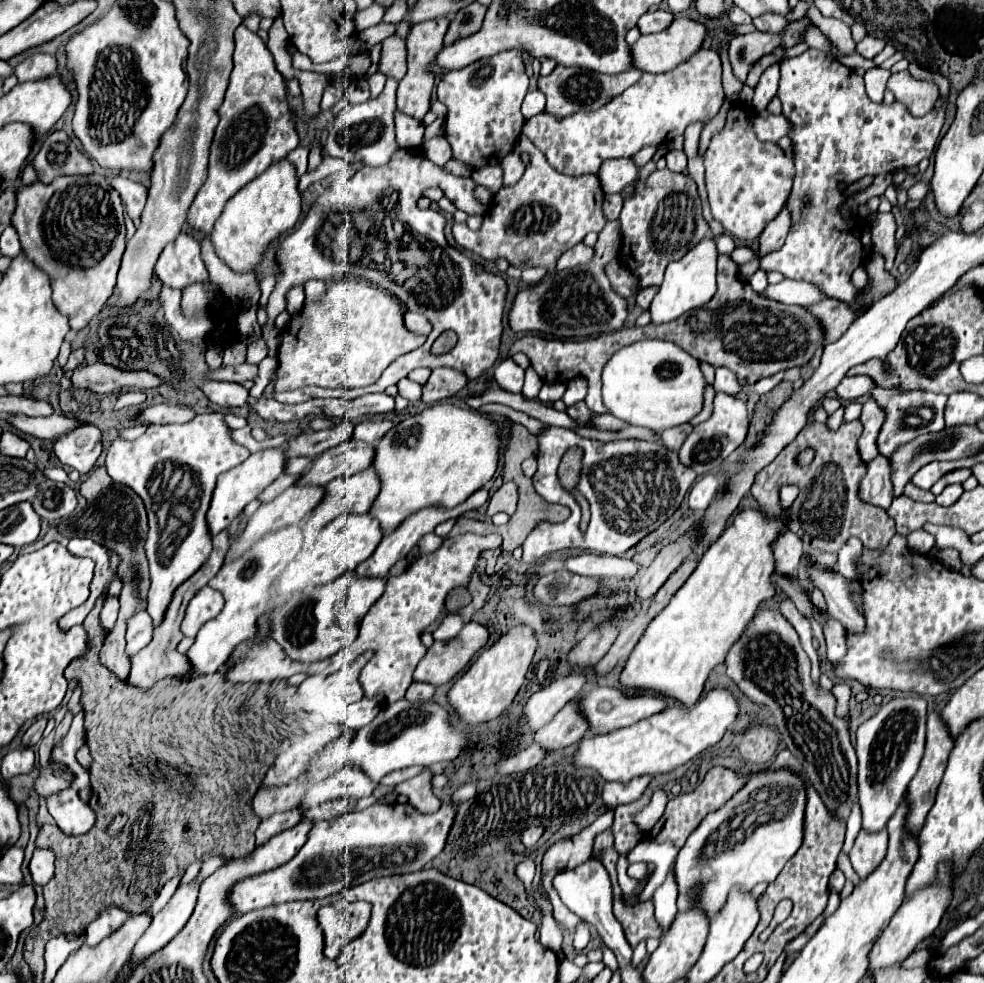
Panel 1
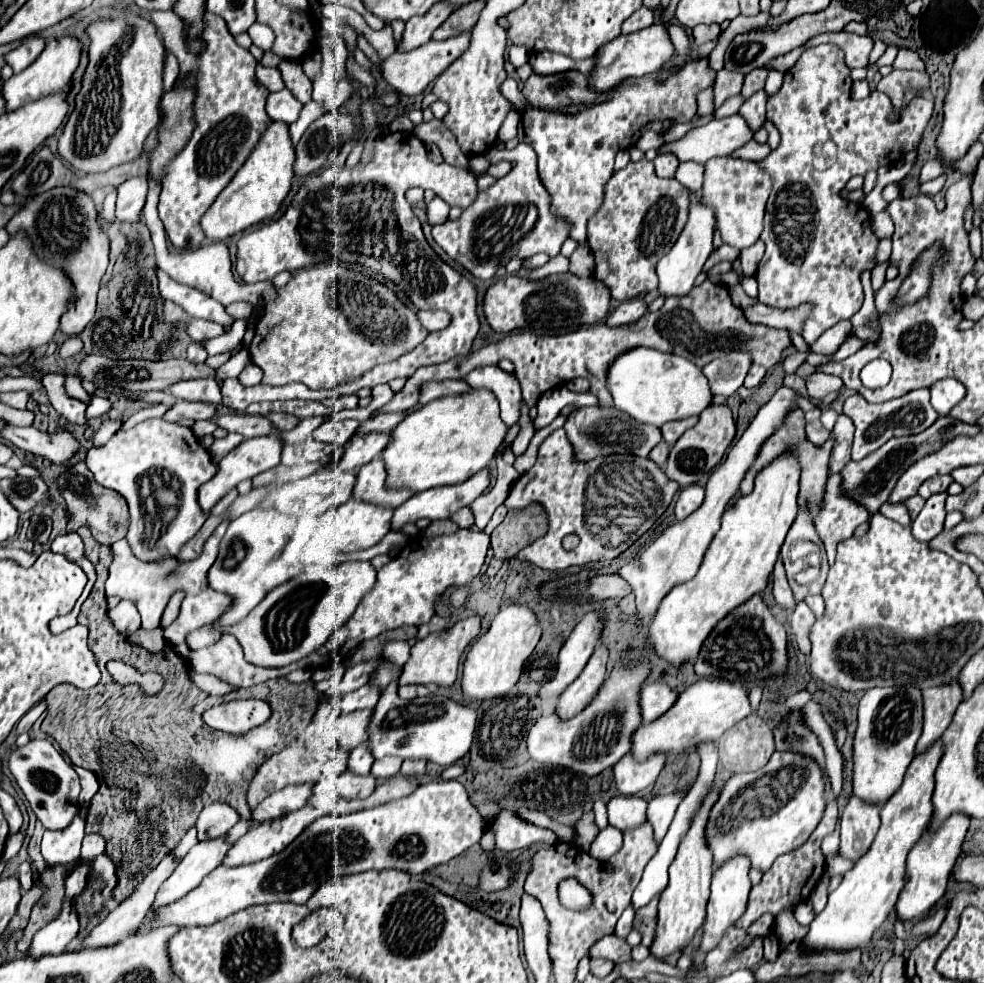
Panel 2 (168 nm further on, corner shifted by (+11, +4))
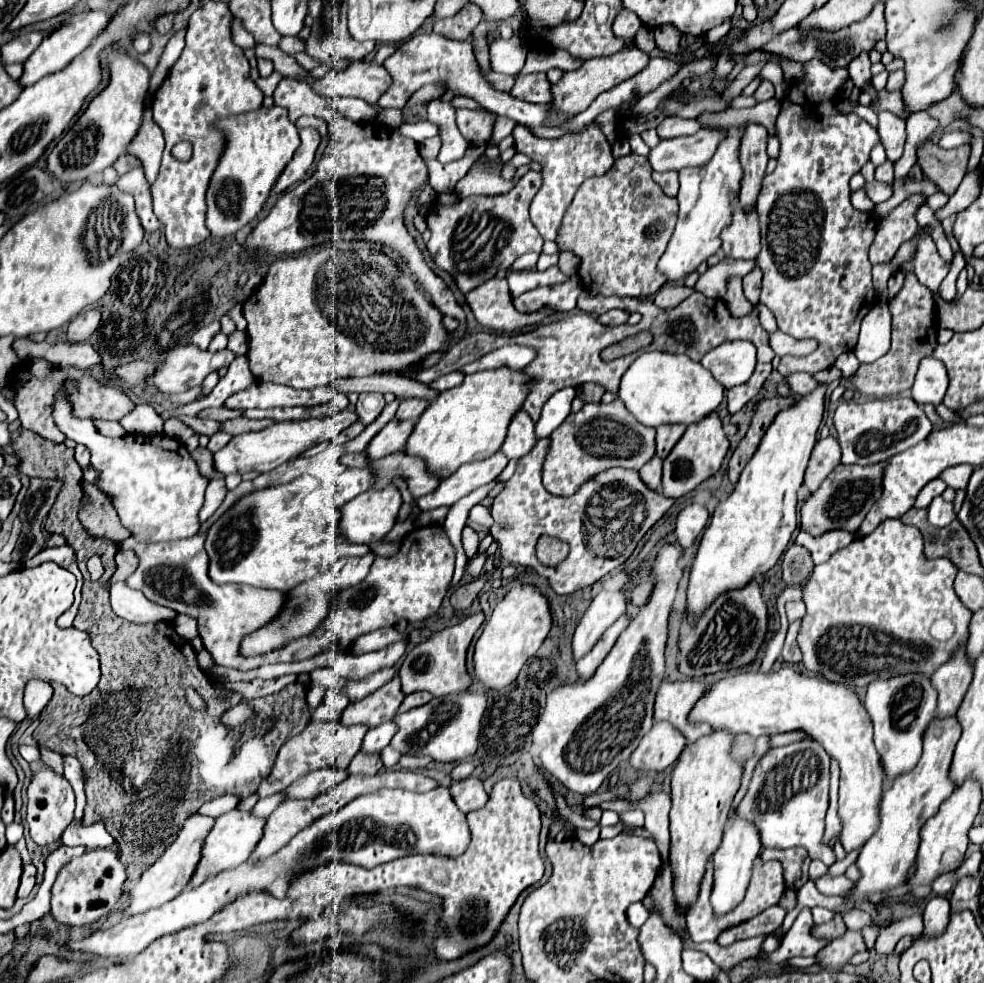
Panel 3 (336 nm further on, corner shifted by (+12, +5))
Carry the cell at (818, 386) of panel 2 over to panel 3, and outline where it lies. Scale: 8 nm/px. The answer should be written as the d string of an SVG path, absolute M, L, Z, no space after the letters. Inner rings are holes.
M792 374L792 376L788 376L788 384L790 384L792 392L796 392L800 396L818 388L818 382L810 374Z

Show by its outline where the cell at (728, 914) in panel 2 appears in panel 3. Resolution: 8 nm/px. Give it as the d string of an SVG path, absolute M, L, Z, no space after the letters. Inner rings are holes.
M734 820L732 826L724 830L724 840L712 856L712 860L714 860L714 886L710 892L710 904L712 904L714 916L728 914L730 910L734 910L740 904L740 900L744 900L750 876L752 876L752 864L758 854L760 854L758 828L752 822Z

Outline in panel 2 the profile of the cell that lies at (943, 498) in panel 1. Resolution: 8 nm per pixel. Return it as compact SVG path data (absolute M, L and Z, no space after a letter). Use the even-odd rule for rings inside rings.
M937 493L925 501L925 507L921 509L919 517L911 525L913 535L919 541L931 541L933 537L937 537L943 531L943 523L945 523L945 515L947 515L945 499L947 499L947 493Z

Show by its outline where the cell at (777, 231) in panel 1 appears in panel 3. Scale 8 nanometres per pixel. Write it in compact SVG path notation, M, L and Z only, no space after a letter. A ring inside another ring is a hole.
M754 266L754 270L744 276L744 296L746 296L752 304L758 302L758 296L760 296L760 280L762 280L762 270L760 270L760 266Z

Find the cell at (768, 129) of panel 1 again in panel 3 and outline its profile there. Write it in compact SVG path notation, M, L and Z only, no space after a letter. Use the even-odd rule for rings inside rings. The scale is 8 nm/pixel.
M704 126L692 136L666 138L656 148L652 148L648 160L654 170L680 170L686 166L704 166L718 150L720 140L726 132L720 128Z

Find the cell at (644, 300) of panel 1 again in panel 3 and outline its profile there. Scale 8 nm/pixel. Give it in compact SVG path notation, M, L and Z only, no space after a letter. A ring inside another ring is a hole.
M618 308L608 310L608 312L604 312L604 314L598 316L600 324L604 324L604 326L618 326L618 324L628 322L628 318L630 318L630 314L626 310L618 310Z

